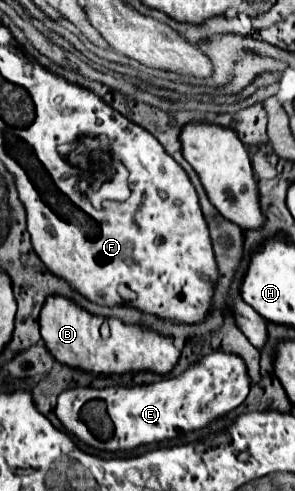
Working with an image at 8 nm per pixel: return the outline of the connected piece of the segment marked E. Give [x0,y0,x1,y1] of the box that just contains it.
[55,352,249,452]

